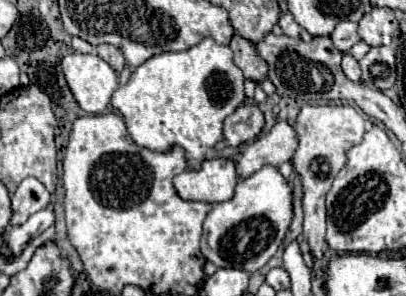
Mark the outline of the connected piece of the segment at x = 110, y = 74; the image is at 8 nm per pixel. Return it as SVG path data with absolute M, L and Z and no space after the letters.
M73 52L61 60L65 80L77 104L89 112L99 114L107 108L113 90L119 86L115 70L97 54Z

